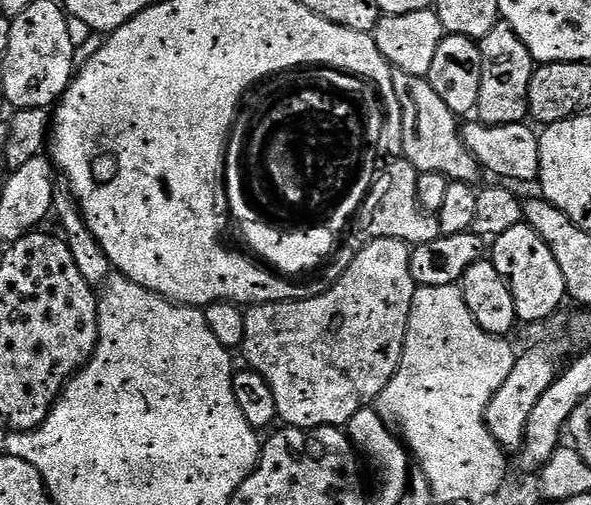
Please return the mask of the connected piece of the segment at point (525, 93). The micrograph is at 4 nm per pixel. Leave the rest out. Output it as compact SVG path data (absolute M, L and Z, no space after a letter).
M500 20L479 42L479 51L483 57L483 71L477 107L478 121L486 126L523 122L528 117L529 80L537 65L531 59L529 48L521 44L517 32L513 32L507 22Z

